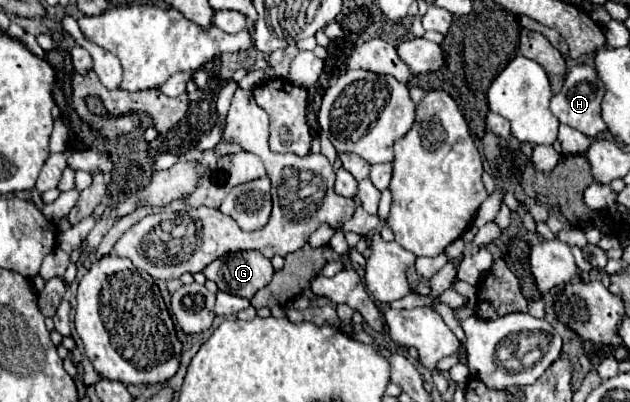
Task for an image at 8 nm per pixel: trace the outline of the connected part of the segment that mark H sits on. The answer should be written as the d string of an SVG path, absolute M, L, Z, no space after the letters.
M581 63L581 65L575 65L567 73L567 79L565 79L565 85L563 85L561 93L551 99L551 111L561 123L581 131L587 137L597 137L601 131L607 129L607 125L601 117L601 99L603 99L603 95L605 95L605 87L603 87L603 81L601 81L597 69L593 65Z

